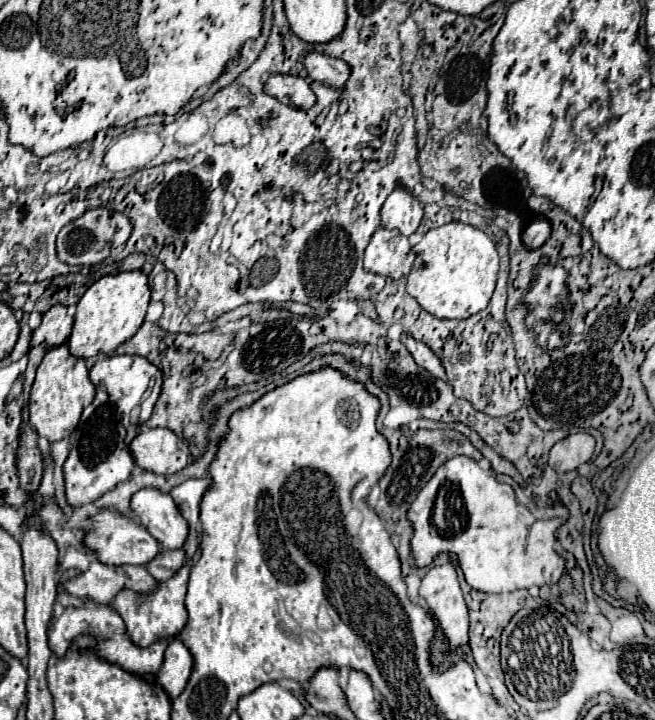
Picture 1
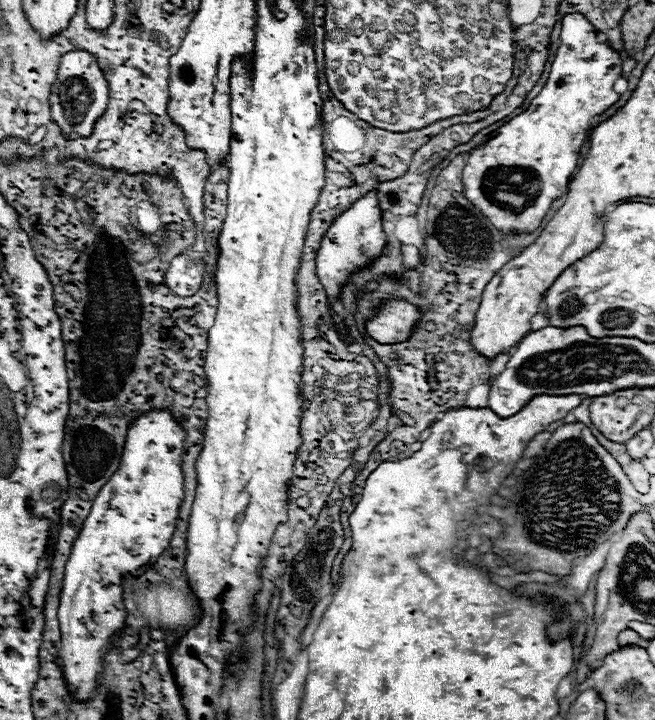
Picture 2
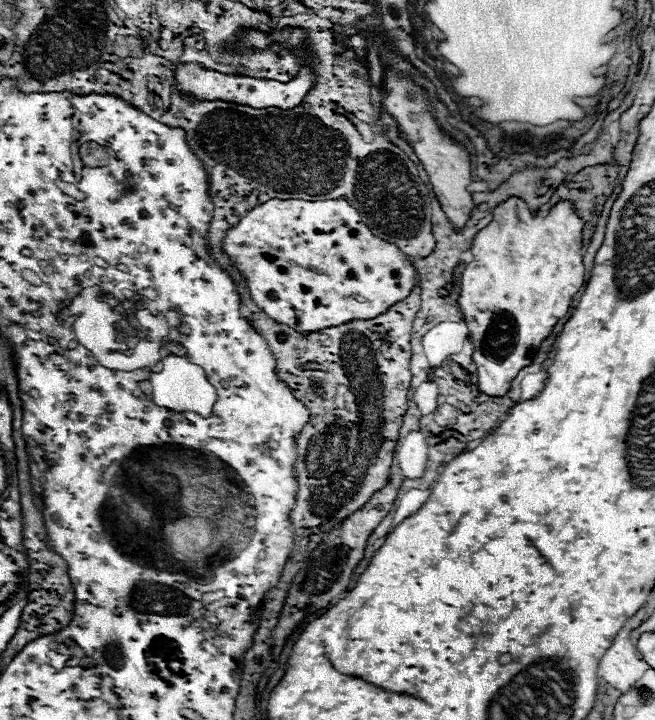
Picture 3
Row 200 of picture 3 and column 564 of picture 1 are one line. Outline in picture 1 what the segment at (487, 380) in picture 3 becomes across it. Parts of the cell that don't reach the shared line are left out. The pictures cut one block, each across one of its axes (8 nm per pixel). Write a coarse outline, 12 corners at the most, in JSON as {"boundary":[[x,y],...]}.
{"boundary":[[454,456],[410,506],[414,566],[482,592],[556,584],[568,508]]}

